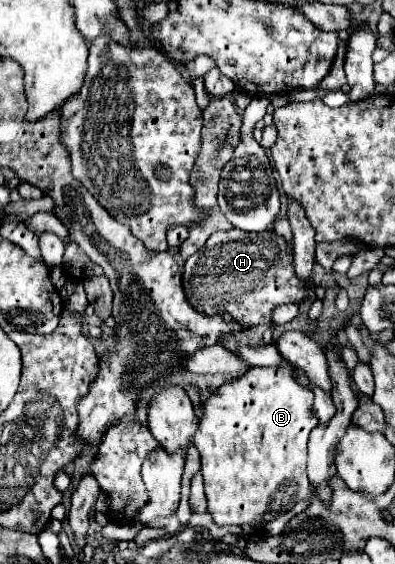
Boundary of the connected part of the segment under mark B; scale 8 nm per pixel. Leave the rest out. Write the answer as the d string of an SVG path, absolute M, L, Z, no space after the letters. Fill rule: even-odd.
M280 363L276 367L250 367L240 379L234 379L230 383L220 385L206 399L204 417L202 417L202 421L198 425L196 435L194 435L194 445L196 445L196 449L198 449L200 457L202 457L202 473L204 473L204 489L206 489L206 497L208 497L208 513L214 517L214 521L218 525L246 525L246 523L258 525L258 523L266 521L270 515L290 511L300 499L308 497L310 481L306 477L306 443L308 443L310 431L318 425L312 403L314 403L314 393L296 381L296 377L292 373L292 365L288 365L288 363Z

